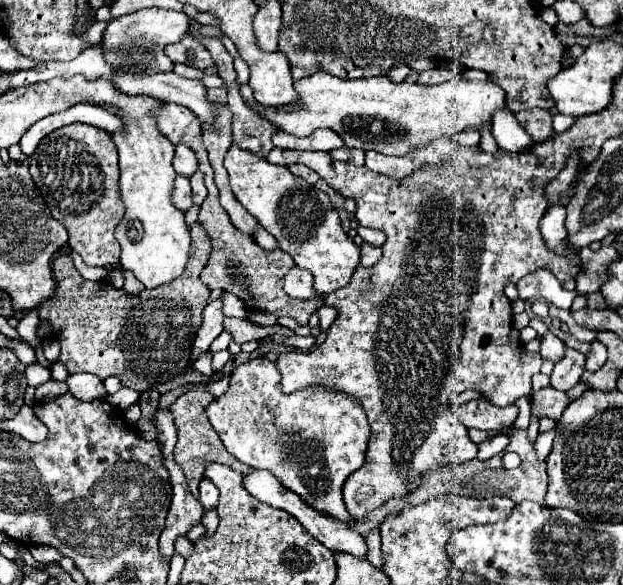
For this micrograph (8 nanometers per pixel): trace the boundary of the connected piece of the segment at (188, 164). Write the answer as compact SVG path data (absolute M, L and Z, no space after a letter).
M185 143L177 145L175 147L175 159L173 159L173 167L177 173L183 173L183 175L193 175L197 171L197 157L193 151L189 151L191 147L187 147Z

